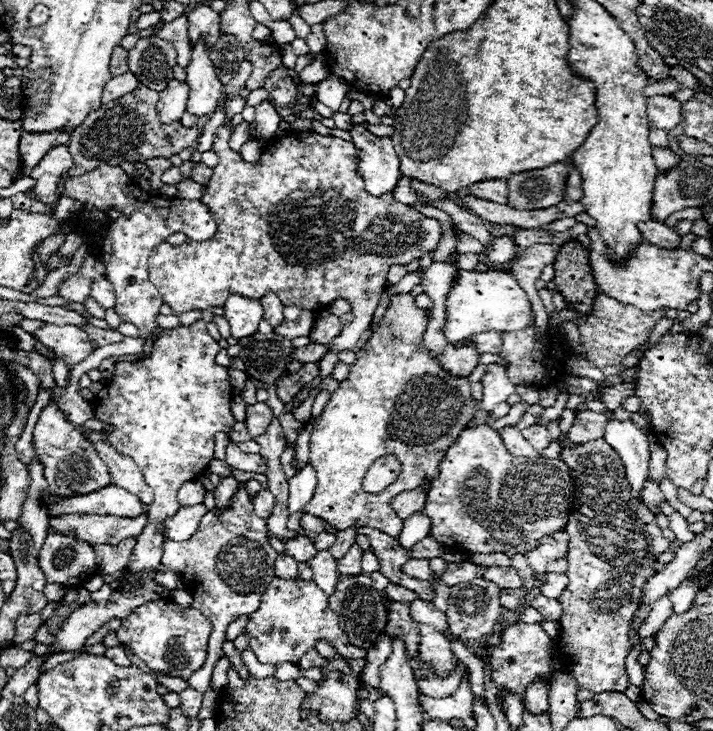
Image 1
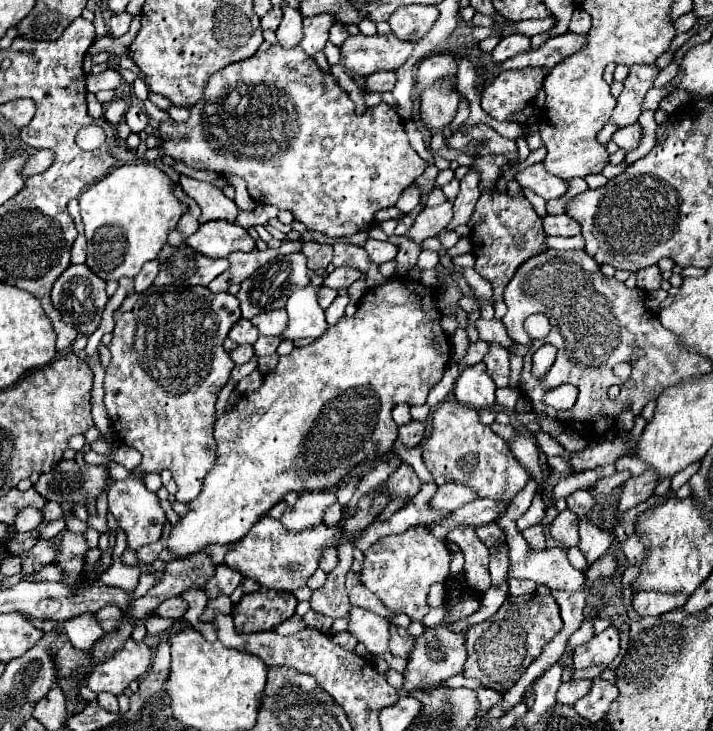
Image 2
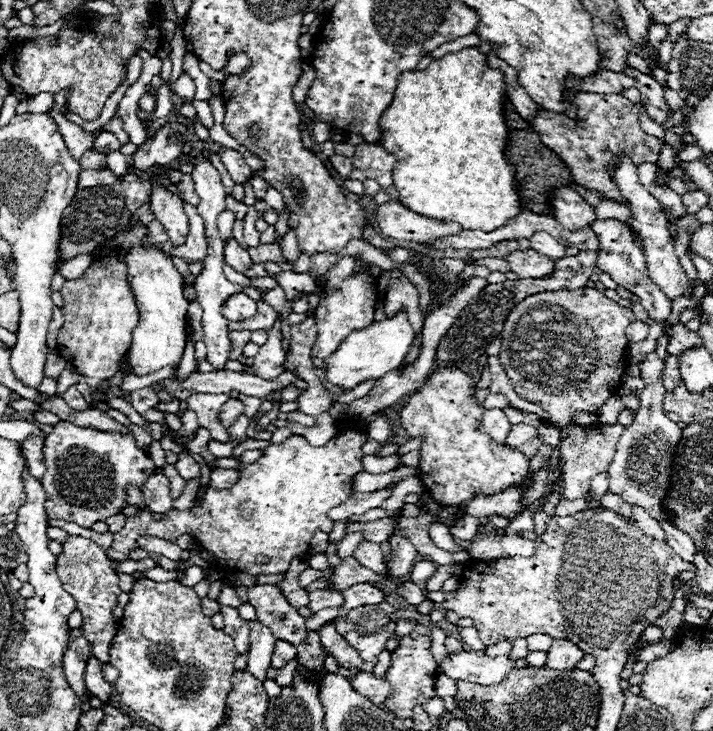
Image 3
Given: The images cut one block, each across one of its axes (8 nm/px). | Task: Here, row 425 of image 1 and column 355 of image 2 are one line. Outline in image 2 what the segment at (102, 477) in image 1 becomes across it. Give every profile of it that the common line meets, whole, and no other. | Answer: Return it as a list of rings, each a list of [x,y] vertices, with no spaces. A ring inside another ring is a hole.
[[[394,34],[348,36],[340,46],[342,64],[354,74],[368,76],[380,70],[398,70],[416,48],[416,42],[400,40]]]

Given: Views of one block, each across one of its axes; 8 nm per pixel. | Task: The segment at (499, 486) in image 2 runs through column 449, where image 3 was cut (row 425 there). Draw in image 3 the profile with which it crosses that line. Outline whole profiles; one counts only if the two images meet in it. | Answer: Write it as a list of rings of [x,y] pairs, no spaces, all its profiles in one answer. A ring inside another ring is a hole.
[[[438,366],[424,388],[412,394],[400,410],[400,422],[406,434],[410,438],[426,438],[420,448],[422,458],[418,476],[440,504],[456,504],[472,498],[476,492],[496,494],[522,482],[528,472],[528,458],[522,452],[506,444],[494,444],[492,438],[488,438],[480,422],[482,412],[480,402],[474,398],[472,378],[450,366]]]

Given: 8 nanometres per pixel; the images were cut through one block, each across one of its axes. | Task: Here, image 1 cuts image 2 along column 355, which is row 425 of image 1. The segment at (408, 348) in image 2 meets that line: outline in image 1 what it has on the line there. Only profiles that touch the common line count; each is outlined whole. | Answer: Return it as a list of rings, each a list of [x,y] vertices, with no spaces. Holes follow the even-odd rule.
[[[410,292],[392,296],[382,322],[372,332],[364,348],[356,352],[358,358],[352,364],[346,382],[340,382],[340,388],[330,396],[324,412],[314,424],[314,432],[310,438],[310,462],[318,472],[318,486],[314,498],[310,500],[310,506],[306,506],[304,510],[330,522],[336,530],[344,530],[348,526],[370,526],[396,538],[402,532],[404,520],[396,518],[396,512],[390,506],[390,498],[404,490],[422,488],[424,478],[436,478],[438,464],[446,456],[446,450],[456,442],[458,434],[480,410],[480,402],[472,398],[470,380],[452,378],[450,374],[446,374],[446,370],[442,370],[438,360],[432,358],[430,350],[422,344],[422,336],[430,318],[432,314],[428,314],[424,308],[418,308]],[[386,454],[394,454],[402,464],[398,480],[380,494],[364,492],[364,474],[374,464],[374,460]]]

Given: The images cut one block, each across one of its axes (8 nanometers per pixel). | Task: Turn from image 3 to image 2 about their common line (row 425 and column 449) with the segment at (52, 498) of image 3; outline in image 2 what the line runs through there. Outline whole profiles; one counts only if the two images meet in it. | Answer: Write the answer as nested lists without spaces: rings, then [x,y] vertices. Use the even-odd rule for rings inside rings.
[[[432,54],[418,64],[418,84],[426,88],[436,78],[456,74],[456,70],[456,60],[450,54]]]

